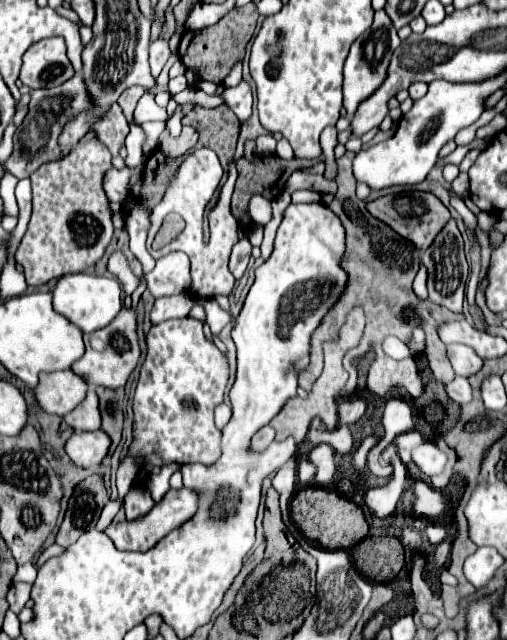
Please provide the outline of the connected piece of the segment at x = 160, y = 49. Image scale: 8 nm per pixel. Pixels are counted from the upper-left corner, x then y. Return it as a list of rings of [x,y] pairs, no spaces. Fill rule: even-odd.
[[[155,41],[151,43],[149,47],[149,65],[151,65],[151,75],[157,77],[165,65],[165,61],[169,59],[171,51],[169,51],[169,45],[165,41]]]

